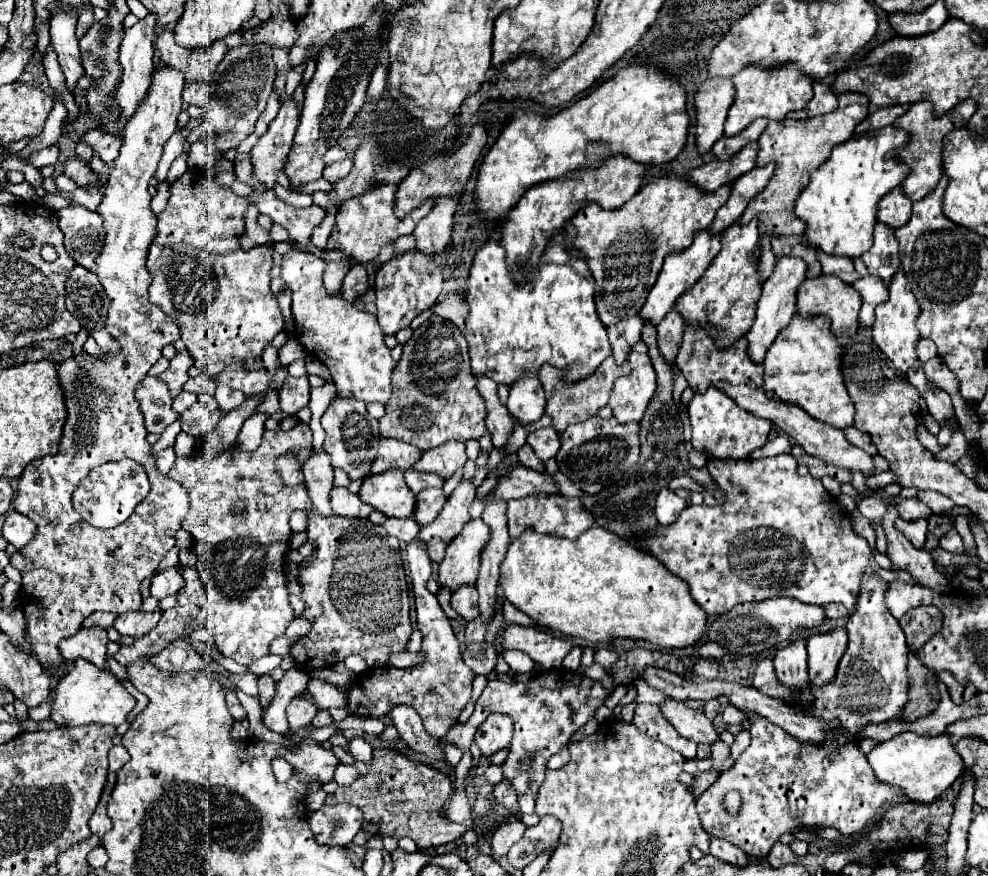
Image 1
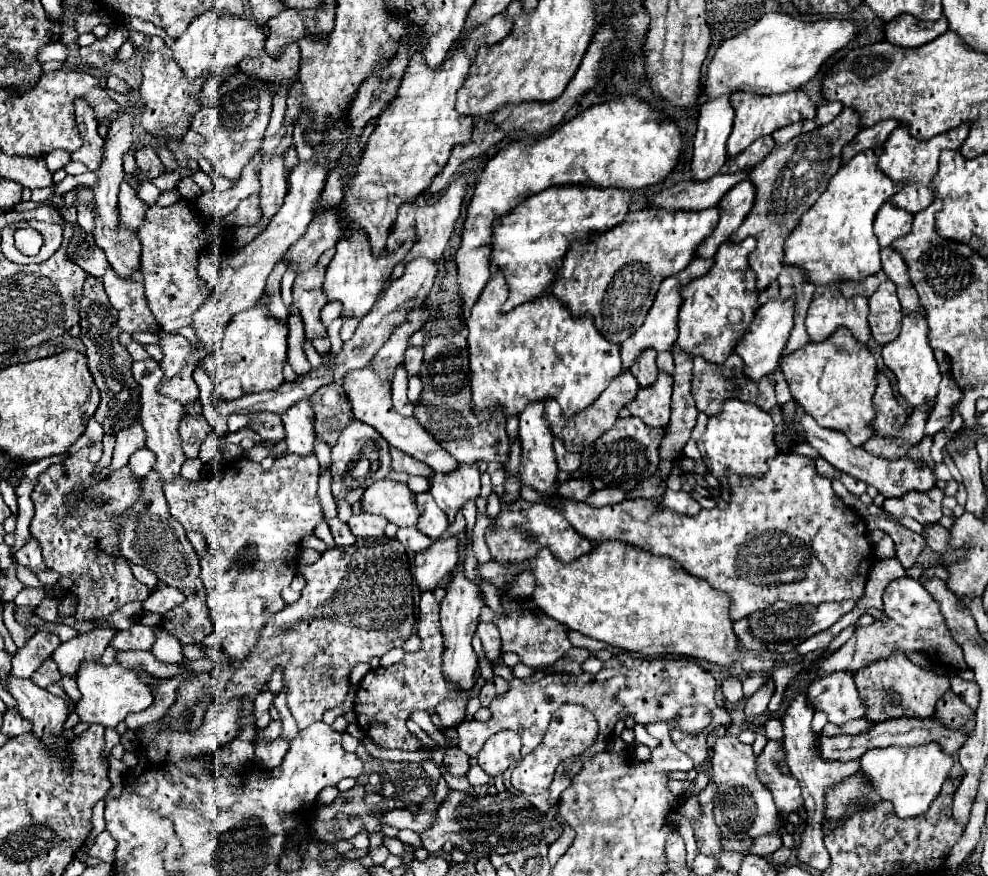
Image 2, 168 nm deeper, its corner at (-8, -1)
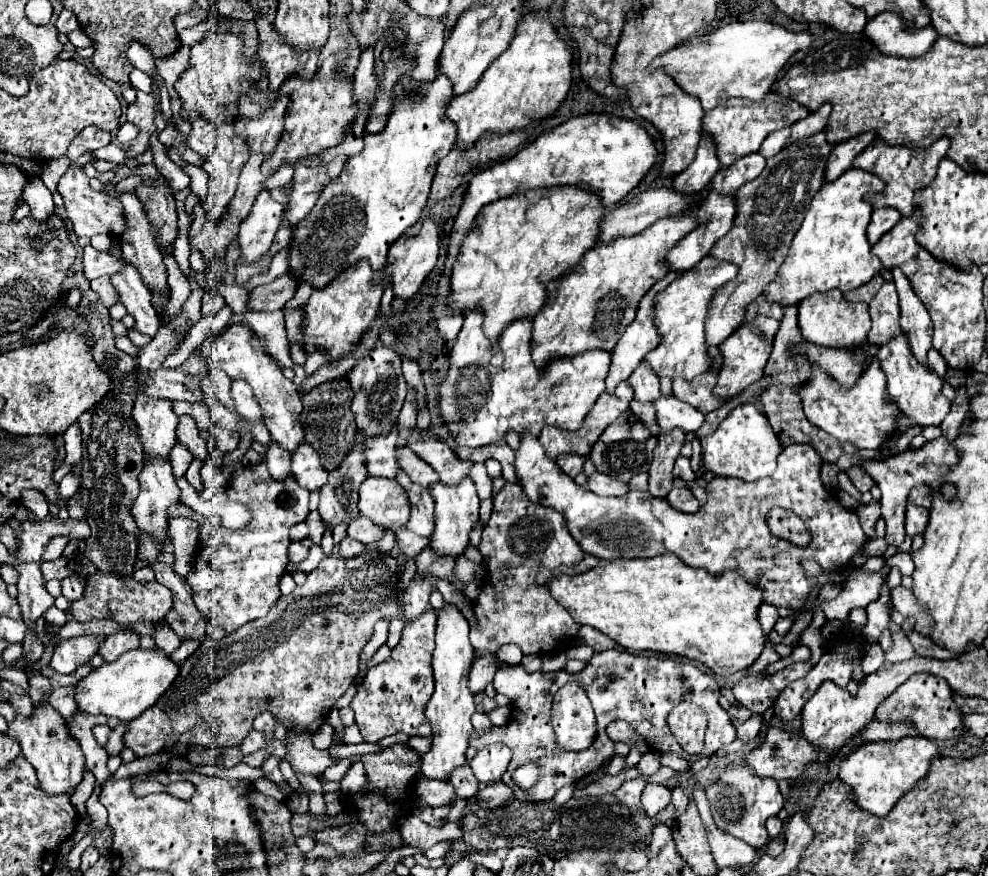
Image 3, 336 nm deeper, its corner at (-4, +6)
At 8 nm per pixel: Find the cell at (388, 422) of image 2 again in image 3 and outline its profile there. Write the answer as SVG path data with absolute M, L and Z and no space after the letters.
M414 430L408 448L412 448L422 460L426 460L438 472L440 482L448 486L454 486L466 476L470 476L472 462L458 458L458 454L454 454L454 450L446 442L434 440L428 434L424 434L424 438L418 440L418 430Z

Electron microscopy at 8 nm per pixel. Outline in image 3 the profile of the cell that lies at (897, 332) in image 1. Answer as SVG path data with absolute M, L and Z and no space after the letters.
M896 336L878 350L880 368L886 374L886 394L900 408L900 412L914 420L918 426L940 426L944 416L950 412L950 400L942 396L942 380L932 368L922 366L910 352L906 336Z

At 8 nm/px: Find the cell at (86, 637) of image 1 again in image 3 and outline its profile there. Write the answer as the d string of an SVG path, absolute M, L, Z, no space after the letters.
M78 636L68 638L56 644L50 666L58 674L72 674L78 666L88 664L90 658L98 652L104 636Z

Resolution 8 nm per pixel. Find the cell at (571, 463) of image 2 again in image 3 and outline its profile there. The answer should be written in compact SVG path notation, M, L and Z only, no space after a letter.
M560 456L558 458L558 466L564 474L568 474L570 478L576 478L582 472L584 466L584 458L582 456Z

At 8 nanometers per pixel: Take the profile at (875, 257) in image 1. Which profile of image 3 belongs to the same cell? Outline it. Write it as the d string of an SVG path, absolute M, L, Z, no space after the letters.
M892 270L894 284L900 296L900 326L910 342L910 350L914 358L922 364L928 364L928 350L932 348L932 320L920 298L910 288L902 270Z

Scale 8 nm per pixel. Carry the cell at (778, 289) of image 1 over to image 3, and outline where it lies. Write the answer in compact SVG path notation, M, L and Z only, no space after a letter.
M758 316L752 324L742 324L730 338L726 338L720 344L722 368L718 372L718 382L714 388L714 394L718 398L726 398L726 402L728 402L728 400L736 398L742 390L746 390L748 386L752 386L754 382L758 382L762 378L764 366L766 366L770 350L772 350L772 340L778 332L778 326L780 326L778 320Z

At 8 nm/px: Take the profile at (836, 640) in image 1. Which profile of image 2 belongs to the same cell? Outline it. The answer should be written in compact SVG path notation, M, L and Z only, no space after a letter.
M834 671L814 679L808 687L808 697L834 725L844 725L846 721L864 717L864 703L858 699L852 673Z

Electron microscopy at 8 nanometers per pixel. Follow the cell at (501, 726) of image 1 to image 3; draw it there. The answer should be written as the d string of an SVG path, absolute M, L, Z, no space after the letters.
M492 744L482 748L476 758L470 760L470 768L474 772L474 776L478 778L478 782L490 784L490 782L498 782L502 778L502 774L508 770L510 764L510 750L506 750L504 744Z

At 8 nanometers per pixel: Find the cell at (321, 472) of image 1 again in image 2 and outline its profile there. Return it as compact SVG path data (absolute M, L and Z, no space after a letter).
M332 517L332 519L326 519L326 523L330 525L330 531L334 535L334 541L336 545L340 547L346 547L346 545L352 545L356 543L356 537L350 533L348 525L344 521L340 521L340 517Z

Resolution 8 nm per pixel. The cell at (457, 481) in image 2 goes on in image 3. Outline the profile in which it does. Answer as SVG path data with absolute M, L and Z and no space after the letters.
M466 478L464 482L456 484L456 486L446 486L442 482L436 482L430 486L430 494L436 502L436 528L434 528L434 534L430 536L430 548L434 550L436 556L458 558L466 552L468 536L478 522L480 500L476 494L476 486L470 478Z

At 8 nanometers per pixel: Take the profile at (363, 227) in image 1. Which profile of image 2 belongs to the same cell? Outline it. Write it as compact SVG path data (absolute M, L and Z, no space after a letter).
M362 231L340 239L336 243L336 255L330 261L326 279L324 279L324 291L328 295L328 301L342 301L342 305L344 305L342 315L346 315L346 317L352 317L352 315L364 317L376 303L386 279L390 279L392 267L398 261L402 261L412 247L414 247L414 241L406 241L402 245L398 245L394 251L384 249L380 253L380 257L374 257L374 253L370 249L370 241Z

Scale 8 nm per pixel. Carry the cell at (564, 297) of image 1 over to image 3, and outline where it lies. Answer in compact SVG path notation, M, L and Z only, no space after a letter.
M478 310L466 314L464 326L450 348L448 376L438 394L440 418L456 444L480 448L504 440L510 430L520 434L526 430L538 438L544 426L560 430L582 428L582 420L606 390L604 378L610 368L610 354L592 350L576 358L560 358L540 374L530 356L532 322L516 320L502 334L498 364L494 364L494 348L482 334L482 318Z

